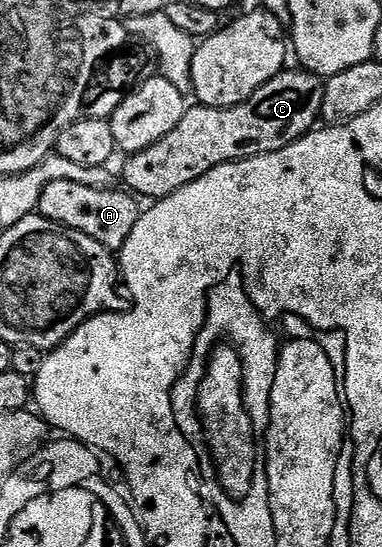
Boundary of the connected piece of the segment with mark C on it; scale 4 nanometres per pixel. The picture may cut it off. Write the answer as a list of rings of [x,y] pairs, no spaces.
[[[283,69],[272,81],[256,89],[248,101],[235,107],[187,106],[180,125],[168,137],[160,137],[156,145],[148,145],[148,149],[125,160],[122,175],[120,171],[120,179],[127,183],[123,184],[143,200],[167,199],[220,165],[279,151],[310,134],[322,113],[326,84],[321,75],[305,69],[290,70]]]

